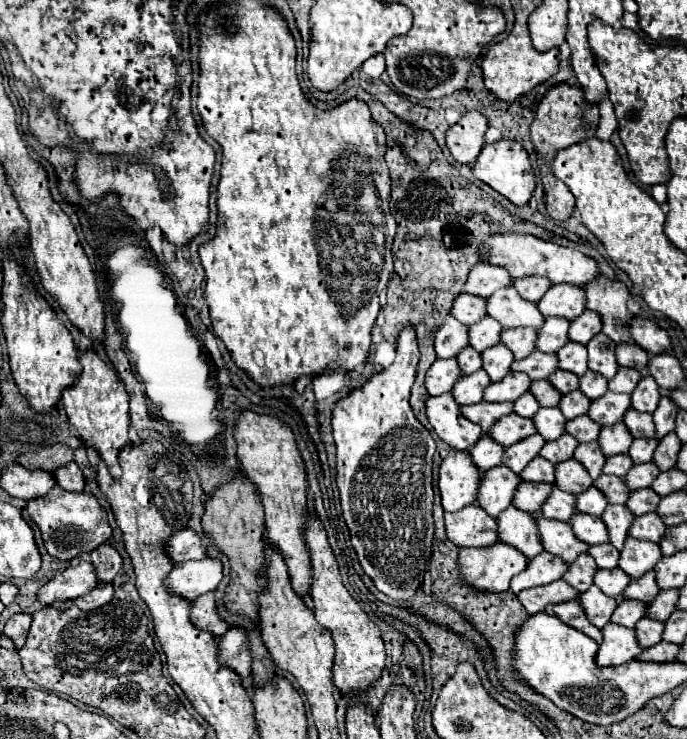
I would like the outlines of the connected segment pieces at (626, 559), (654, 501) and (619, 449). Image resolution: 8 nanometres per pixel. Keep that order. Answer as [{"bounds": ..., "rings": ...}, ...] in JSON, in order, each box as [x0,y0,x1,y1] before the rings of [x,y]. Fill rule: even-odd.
[{"bounds":[620,537,662,579],"rings":[[[628,537],[624,549],[620,551],[620,563],[622,571],[626,571],[632,579],[642,577],[642,573],[648,573],[654,569],[654,565],[660,561],[662,551],[658,549],[658,543],[650,541],[638,541]]]},{"bounds":[626,489,662,515],"rings":[[[638,489],[638,491],[632,491],[626,507],[634,513],[634,515],[646,515],[650,511],[656,511],[658,507],[658,501],[662,497],[658,493],[654,493],[652,489]]]},{"bounds":[598,423,634,455],"rings":[[[622,423],[602,427],[602,433],[598,437],[604,455],[626,453],[626,449],[630,449],[630,441],[634,441],[634,437],[630,437],[630,431]]]}]

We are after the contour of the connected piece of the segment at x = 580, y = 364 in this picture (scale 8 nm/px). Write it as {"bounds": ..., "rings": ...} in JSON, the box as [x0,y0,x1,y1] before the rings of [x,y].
{"bounds":[558,341,588,377],"rings":[[[570,341],[558,351],[558,359],[560,359],[560,369],[572,371],[578,377],[582,377],[582,373],[588,371],[586,369],[586,345],[578,345]]]}

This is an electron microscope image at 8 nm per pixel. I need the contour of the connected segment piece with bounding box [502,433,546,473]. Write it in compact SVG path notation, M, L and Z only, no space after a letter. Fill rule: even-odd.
M534 433L532 437L526 437L526 439L510 445L510 447L506 449L506 453L504 453L502 463L504 463L506 467L510 467L514 473L522 473L524 467L526 467L534 457L540 455L540 449L542 449L544 443L546 443L546 441L542 441L542 437L538 437L538 433Z

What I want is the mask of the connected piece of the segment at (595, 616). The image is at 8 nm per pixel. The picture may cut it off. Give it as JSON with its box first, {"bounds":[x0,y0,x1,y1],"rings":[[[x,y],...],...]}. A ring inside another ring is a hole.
{"bounds":[580,585,618,629],"rings":[[[592,585],[586,593],[580,595],[580,603],[582,603],[588,619],[590,619],[598,629],[602,629],[604,625],[610,623],[610,617],[612,617],[612,613],[614,613],[614,607],[618,605],[616,599],[606,597],[596,585]]]}

